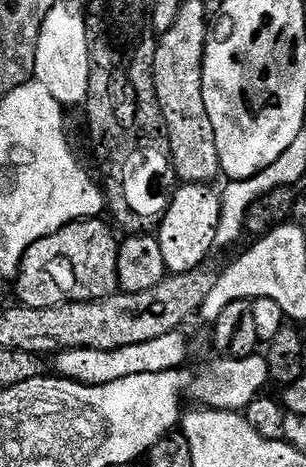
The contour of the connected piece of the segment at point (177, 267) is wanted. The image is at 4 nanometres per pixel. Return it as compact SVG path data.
M186 184L180 185L177 193L173 192L168 208L160 217L161 232L156 233L156 238L163 250L163 262L170 273L190 272L202 267L209 256L209 251L214 251L215 234L219 230L219 214L221 213L221 193L209 184Z

